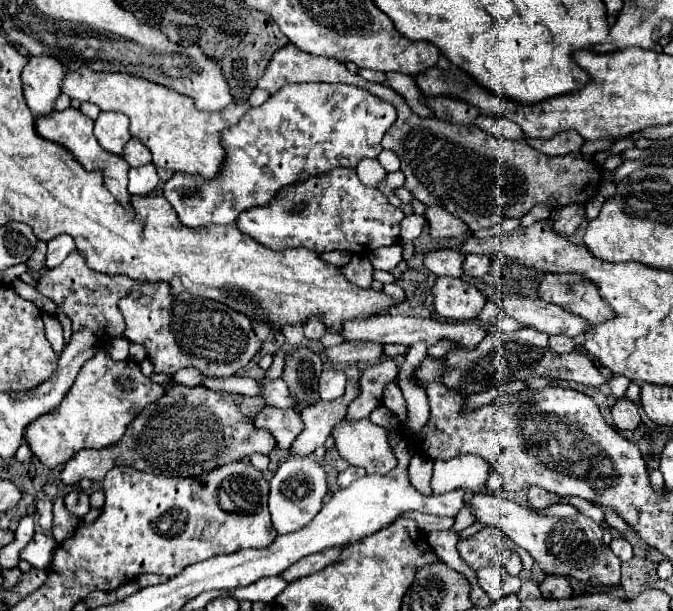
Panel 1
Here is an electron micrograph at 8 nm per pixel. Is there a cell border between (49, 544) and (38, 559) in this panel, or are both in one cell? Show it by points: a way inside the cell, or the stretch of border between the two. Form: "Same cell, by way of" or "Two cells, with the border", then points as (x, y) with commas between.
Same cell, by way of (39, 549)

